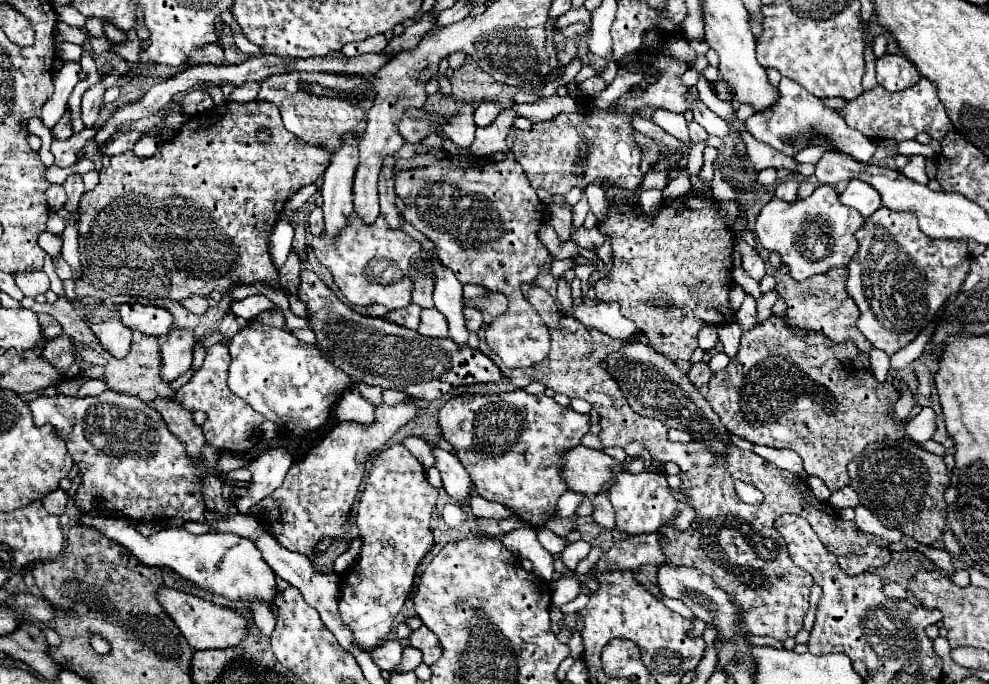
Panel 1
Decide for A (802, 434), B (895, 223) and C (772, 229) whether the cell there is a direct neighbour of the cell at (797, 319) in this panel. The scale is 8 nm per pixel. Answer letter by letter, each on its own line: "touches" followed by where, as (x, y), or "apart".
A: touches (840, 341)
B: touches (858, 309)
C: touches (810, 276)

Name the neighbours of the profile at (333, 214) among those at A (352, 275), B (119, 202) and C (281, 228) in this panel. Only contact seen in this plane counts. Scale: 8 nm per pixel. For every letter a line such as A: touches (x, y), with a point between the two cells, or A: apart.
A: touches (338, 232)
B: touches (325, 168)
C: apart

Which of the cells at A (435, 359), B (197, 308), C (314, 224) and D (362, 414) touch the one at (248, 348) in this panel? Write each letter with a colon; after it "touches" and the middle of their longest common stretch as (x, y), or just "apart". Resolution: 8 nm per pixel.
A: touches (333, 364)
B: apart
C: apart
D: touches (336, 403)

